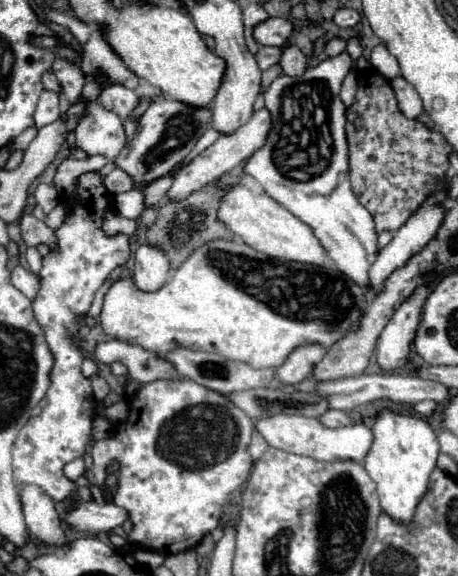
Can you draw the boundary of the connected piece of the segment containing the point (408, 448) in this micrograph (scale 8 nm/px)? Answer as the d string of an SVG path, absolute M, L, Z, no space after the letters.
M388 408L376 414L372 434L374 442L370 454L366 454L364 468L378 486L382 510L390 514L396 522L408 522L416 510L416 504L426 494L428 476L436 466L438 438L426 420L396 414Z

